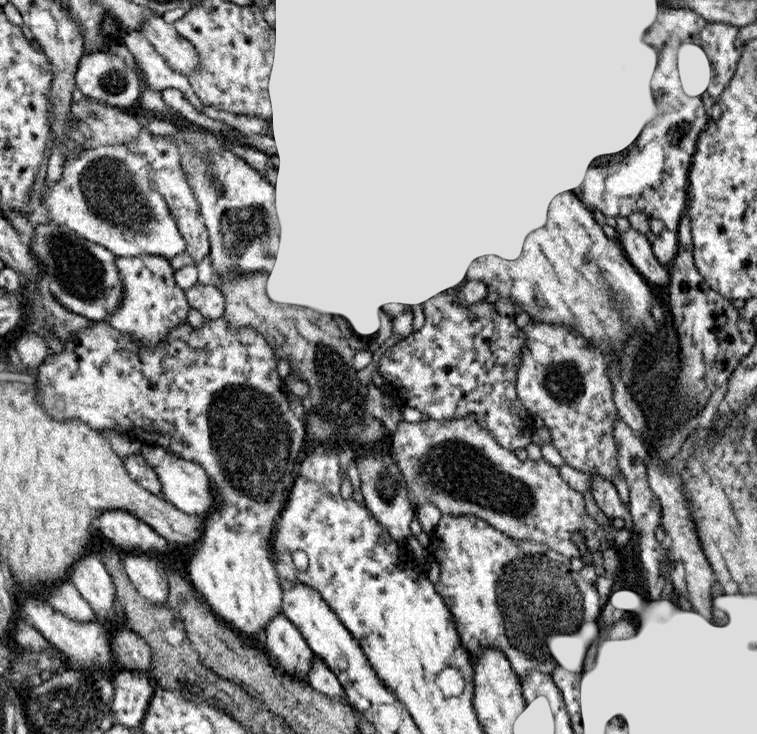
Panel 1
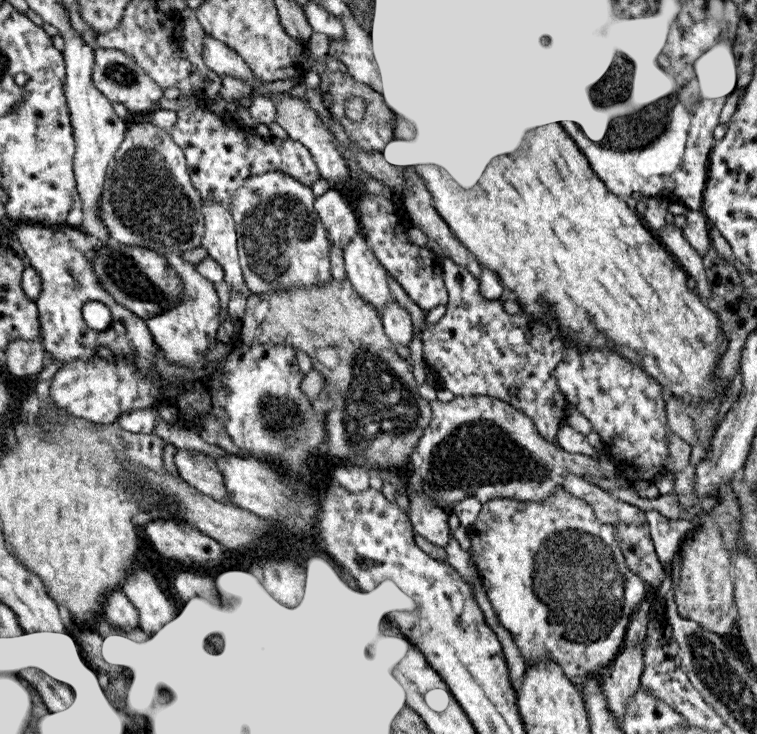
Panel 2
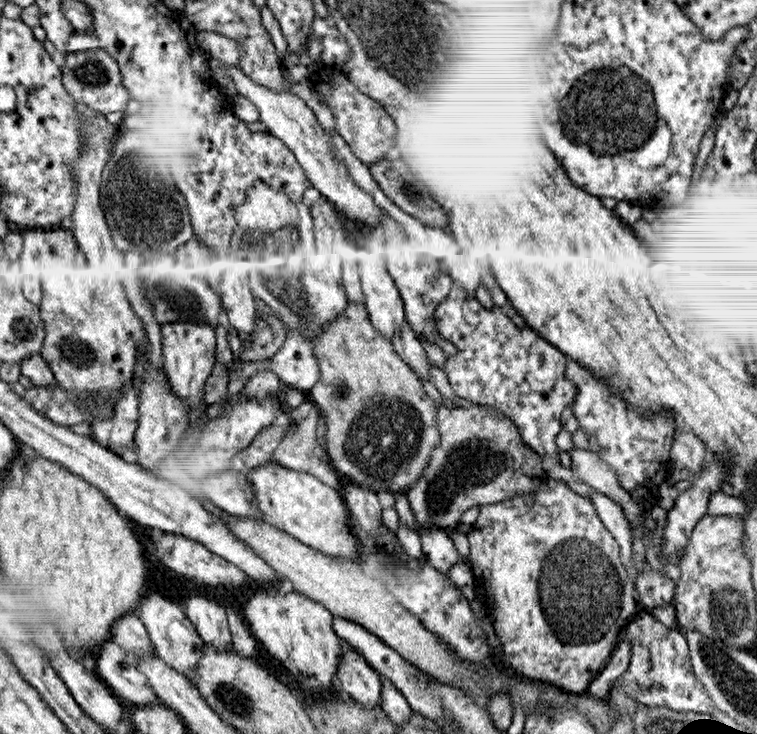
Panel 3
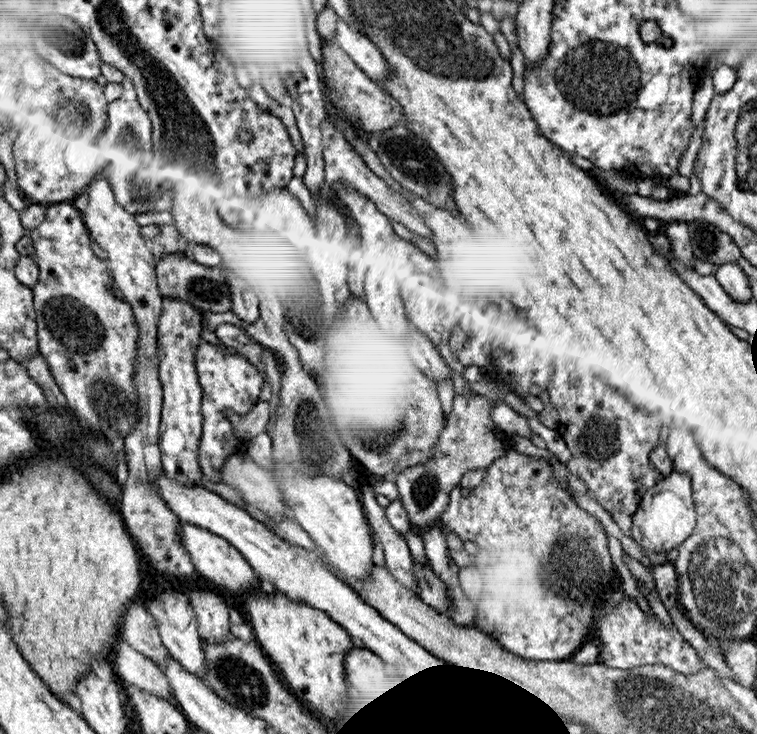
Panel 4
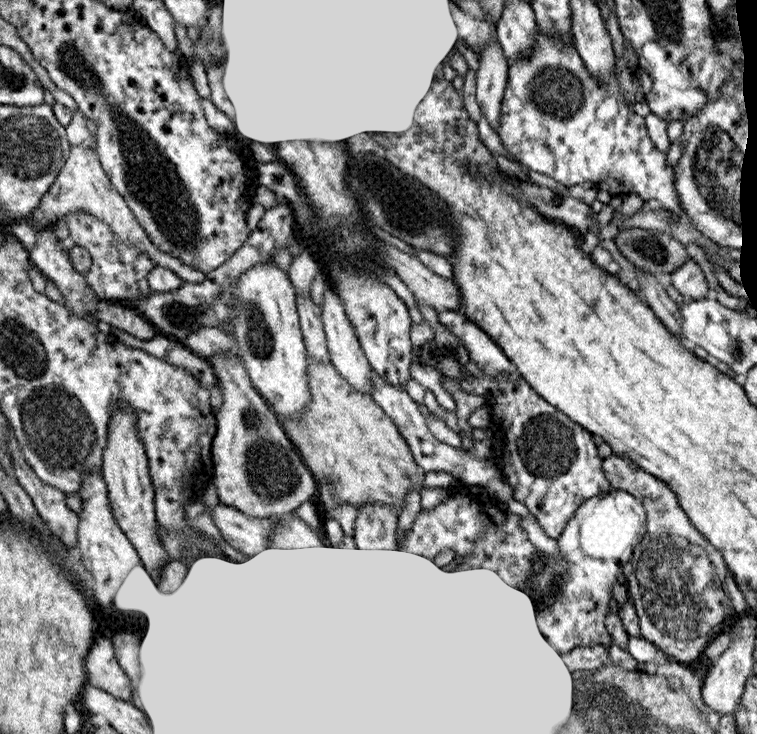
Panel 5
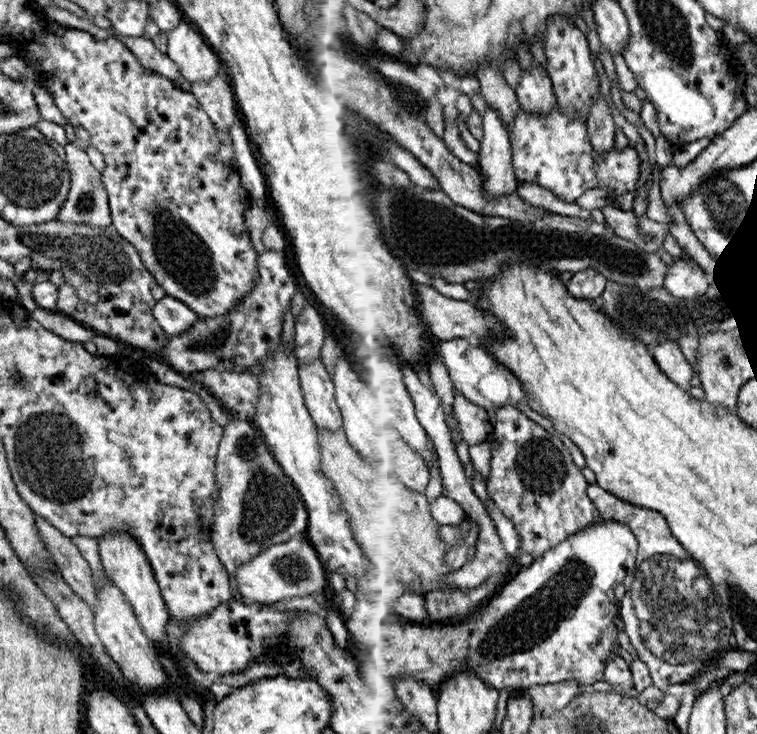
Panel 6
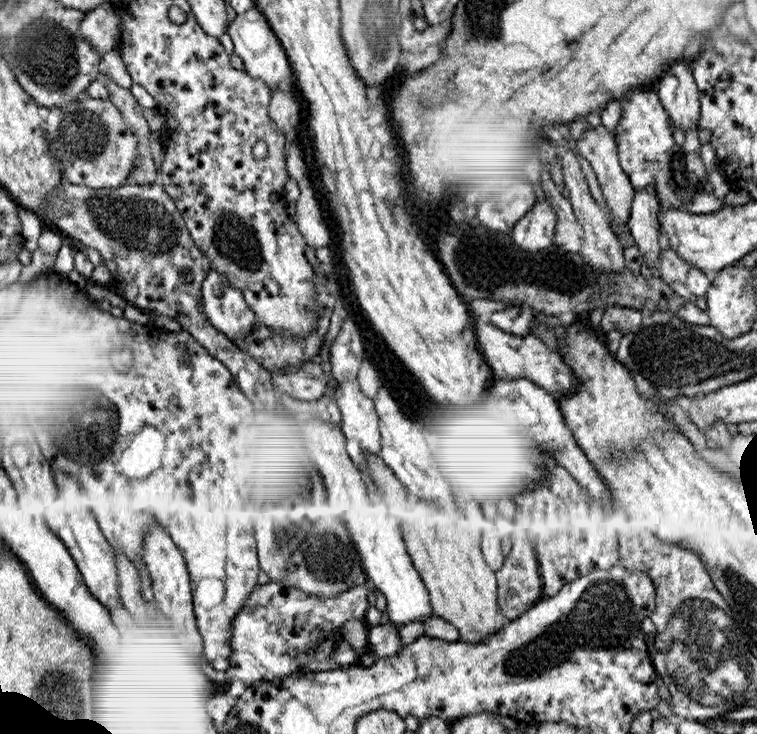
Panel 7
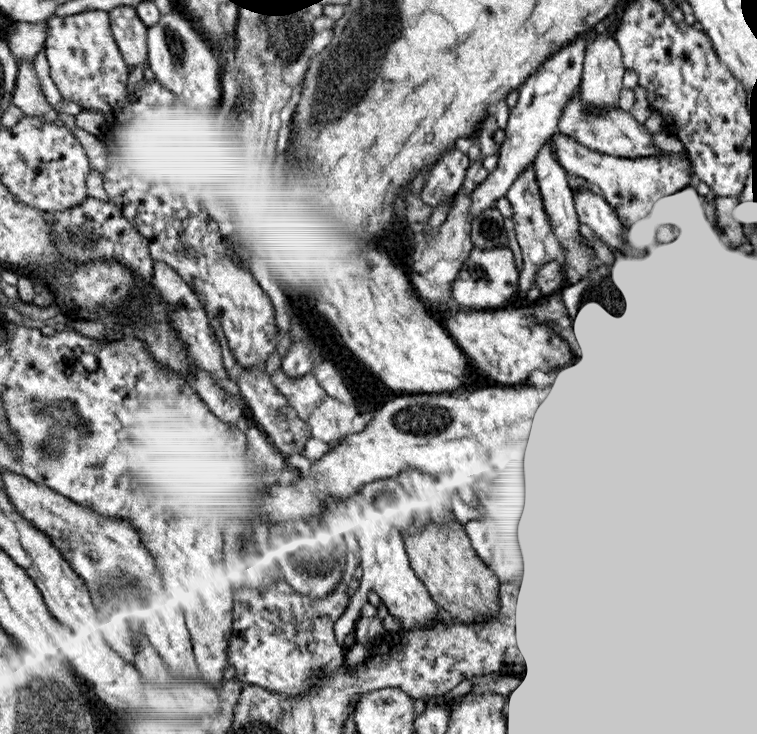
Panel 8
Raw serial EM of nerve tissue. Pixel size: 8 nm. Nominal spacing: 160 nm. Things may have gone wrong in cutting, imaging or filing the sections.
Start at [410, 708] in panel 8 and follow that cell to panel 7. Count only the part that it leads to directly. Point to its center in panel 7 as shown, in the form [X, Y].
[377, 733]

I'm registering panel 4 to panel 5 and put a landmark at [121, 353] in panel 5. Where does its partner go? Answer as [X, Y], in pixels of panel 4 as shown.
[171, 333]

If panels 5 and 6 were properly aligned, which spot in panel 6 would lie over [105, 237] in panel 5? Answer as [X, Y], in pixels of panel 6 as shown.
[109, 264]

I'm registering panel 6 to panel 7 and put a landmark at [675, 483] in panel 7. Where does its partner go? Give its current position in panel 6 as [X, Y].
[645, 444]

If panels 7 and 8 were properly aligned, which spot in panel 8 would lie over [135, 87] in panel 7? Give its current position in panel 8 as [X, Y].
[62, 102]

